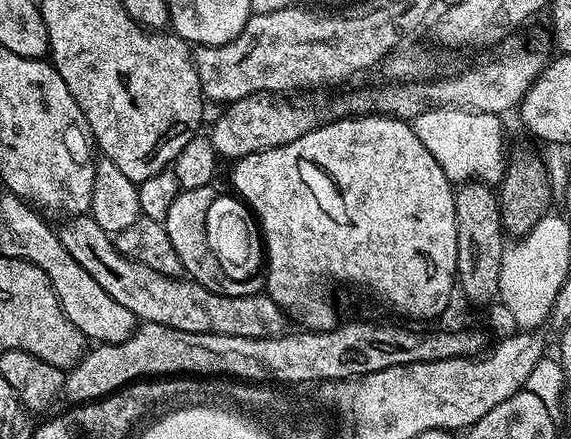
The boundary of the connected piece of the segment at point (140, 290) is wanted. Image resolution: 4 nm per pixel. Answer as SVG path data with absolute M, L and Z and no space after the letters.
M88 213L66 218L62 223L65 224L59 227L59 234L63 249L67 249L67 253L71 253L71 257L75 257L75 261L79 261L79 265L83 265L83 269L87 269L87 273L91 273L91 277L95 277L98 285L113 300L119 301L119 305L131 309L131 313L139 321L167 325L171 329L183 329L187 333L227 333L227 337L269 337L275 339L286 330L286 312L282 311L280 305L267 293L222 295L220 291L207 289L188 277L172 279L163 273L155 273L155 269L147 269L147 265L129 259L126 255L121 255L109 232L99 229L99 225L95 225L93 216Z

